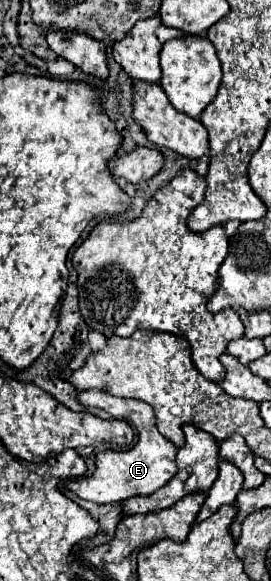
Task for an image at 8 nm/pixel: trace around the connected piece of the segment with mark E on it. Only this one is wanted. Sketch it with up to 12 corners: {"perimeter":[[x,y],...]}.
{"perimeter":[[90,389],[86,407],[138,431],[128,451],[102,451],[94,475],[66,487],[92,503],[150,495],[176,475],[178,447],[148,403]]}

